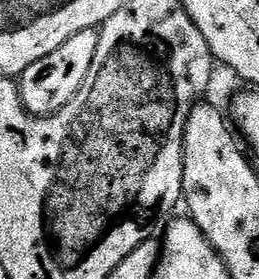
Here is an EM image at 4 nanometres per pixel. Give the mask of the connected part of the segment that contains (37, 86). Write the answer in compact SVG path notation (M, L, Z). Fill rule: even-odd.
M97 28L82 29L82 33L74 33L70 41L58 45L54 53L46 53L42 61L34 61L30 69L26 69L18 77L18 86L22 105L32 115L44 119L47 115L58 113L82 89L82 81L86 81L86 73L90 73L90 65L94 65L94 53L98 53L100 33Z

